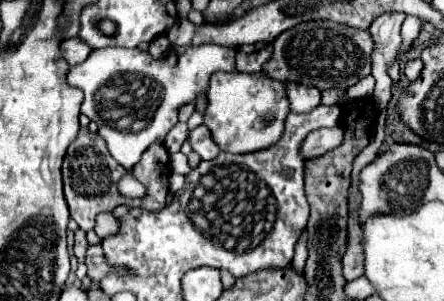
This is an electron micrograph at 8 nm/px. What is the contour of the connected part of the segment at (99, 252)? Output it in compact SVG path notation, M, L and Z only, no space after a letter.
M93 244L93 246L89 246L85 264L87 264L87 276L89 276L95 284L99 284L103 276L115 272L115 266L111 266L111 264L107 262L101 244Z

